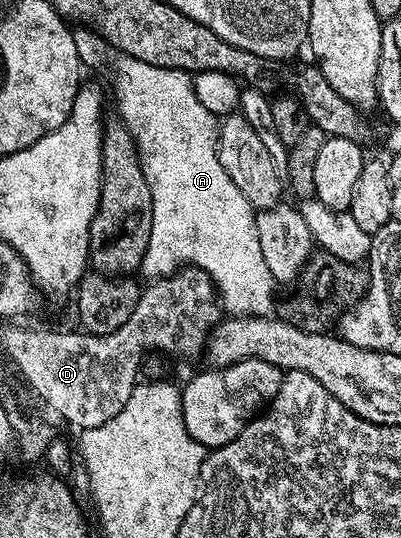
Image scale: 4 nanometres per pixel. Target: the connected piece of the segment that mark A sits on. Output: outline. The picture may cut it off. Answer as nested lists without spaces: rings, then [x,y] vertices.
[[[79,25],[73,33],[80,64],[111,63],[115,97],[119,101],[118,118],[135,139],[139,164],[145,173],[145,181],[149,181],[149,193],[153,193],[153,229],[149,229],[149,249],[145,249],[142,274],[154,281],[174,275],[184,265],[190,265],[205,272],[215,284],[224,312],[270,316],[277,307],[277,282],[270,275],[261,253],[255,224],[257,211],[245,193],[233,185],[229,173],[225,173],[225,165],[221,165],[217,150],[220,120],[197,99],[192,76],[181,69],[165,69],[161,65],[149,65],[149,61],[137,61],[137,57],[130,57],[105,41],[94,28]]]

